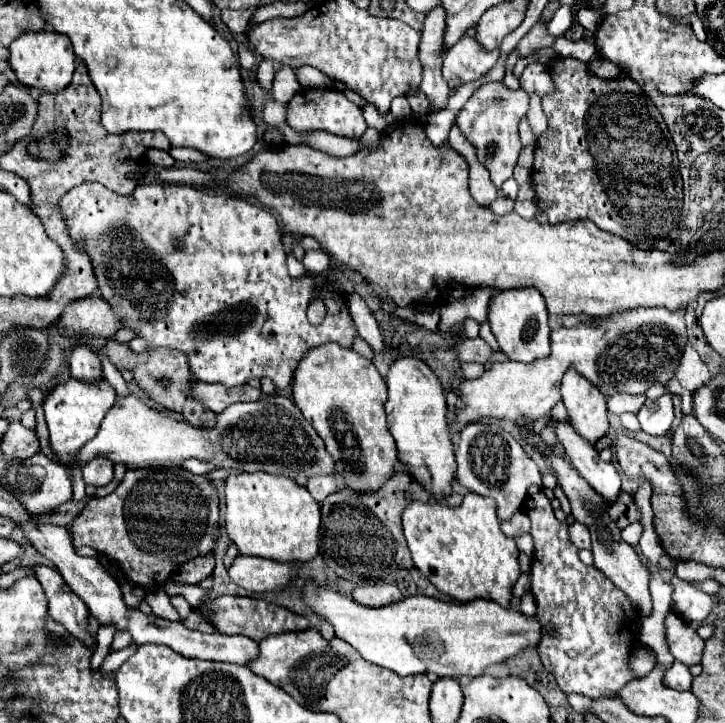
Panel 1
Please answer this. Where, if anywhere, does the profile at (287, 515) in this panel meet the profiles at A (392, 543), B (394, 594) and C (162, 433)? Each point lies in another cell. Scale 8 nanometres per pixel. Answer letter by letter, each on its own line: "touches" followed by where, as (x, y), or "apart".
A: touches (319, 528)
B: apart
C: touches (268, 473)

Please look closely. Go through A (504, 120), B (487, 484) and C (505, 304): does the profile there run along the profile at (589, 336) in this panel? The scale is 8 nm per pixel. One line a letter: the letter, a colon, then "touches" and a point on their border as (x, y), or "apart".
A: apart
B: touches (472, 422)
C: touches (537, 359)

